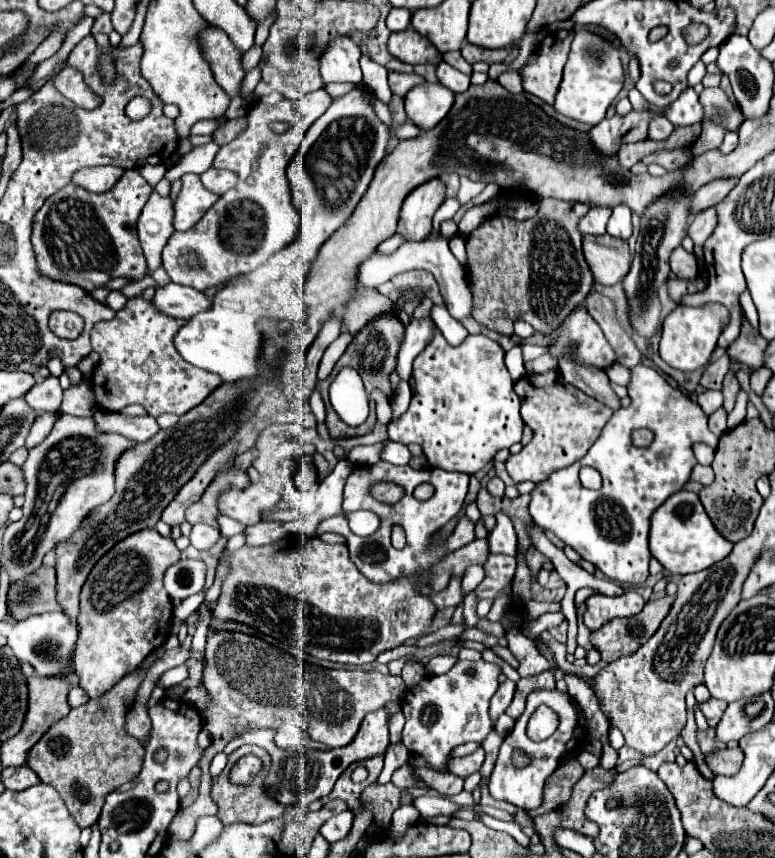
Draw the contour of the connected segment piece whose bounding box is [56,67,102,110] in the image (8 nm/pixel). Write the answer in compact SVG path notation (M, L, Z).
M66 67L64 73L58 73L56 85L58 85L58 91L78 107L92 110L102 102L100 97L94 97L94 93L84 85L82 73L74 71L72 67Z

